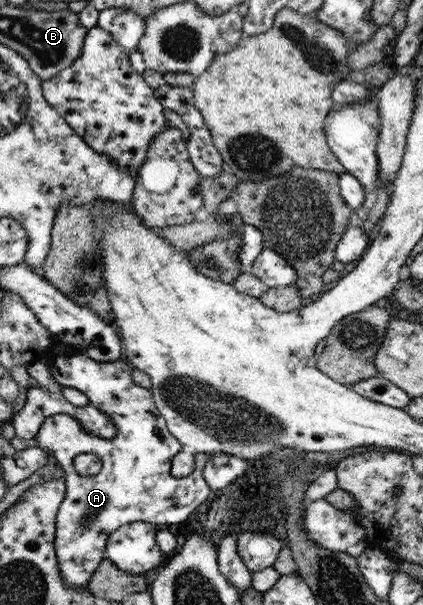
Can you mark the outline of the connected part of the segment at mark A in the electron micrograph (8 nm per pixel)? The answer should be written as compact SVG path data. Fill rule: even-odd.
M72 353L64 357L58 355L50 360L49 370L61 386L73 387L86 394L89 403L106 413L116 427L114 437L100 438L84 430L80 420L72 414L54 414L46 418L38 435L34 437L38 441L38 447L47 447L53 451L53 455L65 472L65 499L57 513L54 550L58 556L62 580L70 588L82 588L90 581L100 562L105 559L108 537L116 529L134 521L144 521L156 526L180 524L208 499L211 490L204 480L203 468L210 454L195 454L195 469L186 478L177 479L171 475L172 459L182 450L181 443L169 432L166 420L158 411L150 389L134 383L134 369L126 359L99 362L87 355ZM80 453L92 453L100 459L102 468L97 475L83 477L76 473L73 462Z

